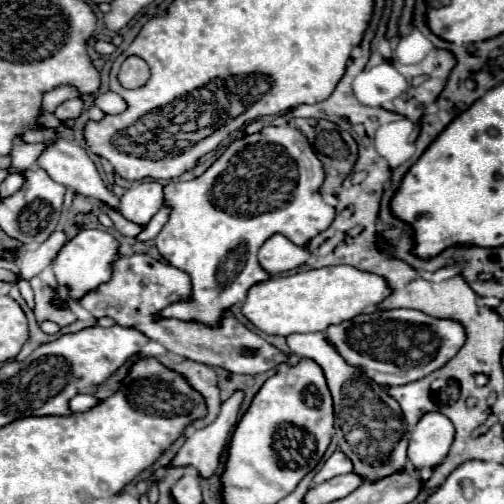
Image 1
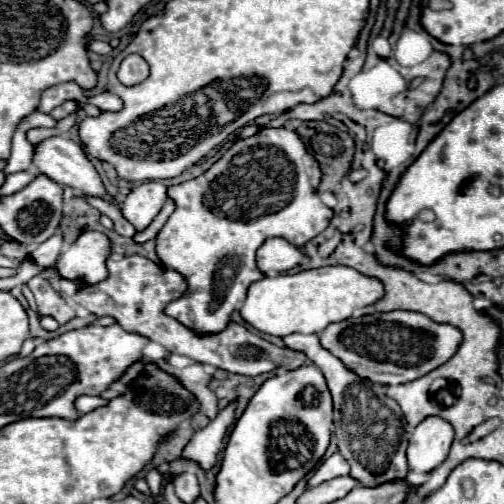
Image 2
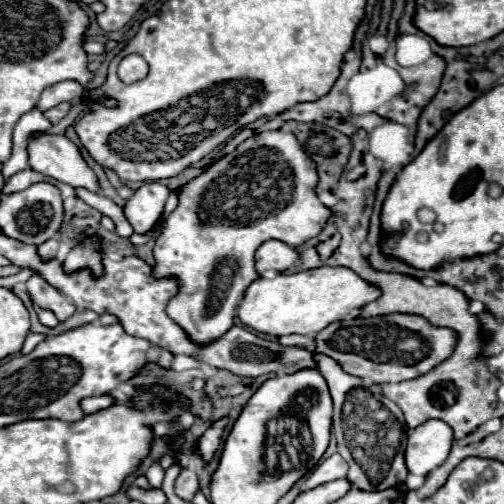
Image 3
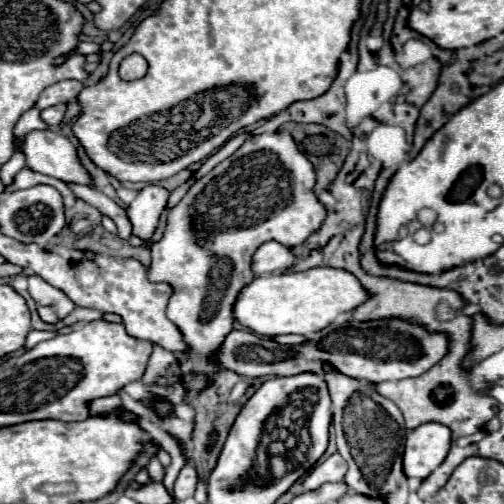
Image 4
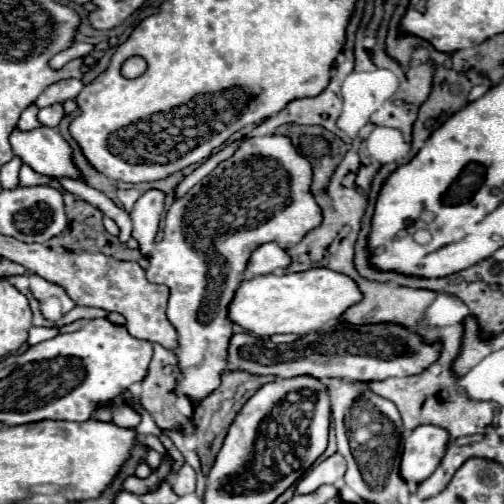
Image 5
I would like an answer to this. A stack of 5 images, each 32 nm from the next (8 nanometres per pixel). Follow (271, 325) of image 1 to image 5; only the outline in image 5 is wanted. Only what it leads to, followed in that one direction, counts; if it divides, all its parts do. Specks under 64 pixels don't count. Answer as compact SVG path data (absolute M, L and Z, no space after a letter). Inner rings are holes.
M312 268L298 274L264 274L240 282L228 304L228 318L258 338L272 334L304 336L338 320L356 302L360 302L360 290L348 276L328 268Z

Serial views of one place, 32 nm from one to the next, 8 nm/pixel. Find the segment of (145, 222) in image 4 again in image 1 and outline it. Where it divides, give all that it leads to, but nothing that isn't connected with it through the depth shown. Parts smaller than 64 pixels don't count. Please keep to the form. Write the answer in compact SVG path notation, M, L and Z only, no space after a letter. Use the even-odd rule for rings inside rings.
M146 180L146 182L132 184L132 188L128 188L122 196L120 214L126 220L144 228L150 222L150 218L164 204L164 192L162 190L164 190L164 186L156 180Z

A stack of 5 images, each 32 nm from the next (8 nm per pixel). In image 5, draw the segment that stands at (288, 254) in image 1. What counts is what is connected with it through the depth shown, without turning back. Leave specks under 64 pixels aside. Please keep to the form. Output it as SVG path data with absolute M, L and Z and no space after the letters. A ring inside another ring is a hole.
M268 242L252 252L252 256L246 264L246 276L270 274L276 268L284 270L288 264L290 264L290 260L288 260L288 254L284 252L284 248L280 248L276 242Z

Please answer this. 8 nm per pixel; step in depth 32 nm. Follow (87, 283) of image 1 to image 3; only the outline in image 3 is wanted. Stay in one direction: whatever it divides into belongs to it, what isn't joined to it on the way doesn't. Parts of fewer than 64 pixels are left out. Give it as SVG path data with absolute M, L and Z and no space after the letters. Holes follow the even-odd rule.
M86 238L82 246L72 248L72 252L64 260L64 268L68 272L74 272L76 268L90 268L94 276L100 276L100 250L98 250L98 240L96 238Z

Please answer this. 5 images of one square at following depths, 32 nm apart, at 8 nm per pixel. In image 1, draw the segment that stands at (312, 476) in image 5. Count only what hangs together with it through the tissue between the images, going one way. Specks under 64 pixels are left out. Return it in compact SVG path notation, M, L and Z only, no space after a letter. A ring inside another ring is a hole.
M338 450L334 452L324 464L322 468L316 472L316 476L312 478L312 484L322 484L334 476L340 476L340 474L350 474L352 472L352 464L348 464L348 460L344 460L344 454Z

